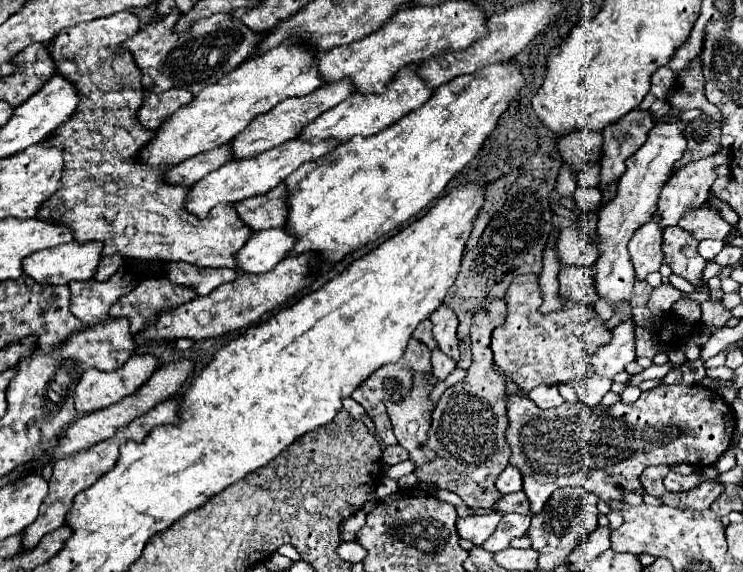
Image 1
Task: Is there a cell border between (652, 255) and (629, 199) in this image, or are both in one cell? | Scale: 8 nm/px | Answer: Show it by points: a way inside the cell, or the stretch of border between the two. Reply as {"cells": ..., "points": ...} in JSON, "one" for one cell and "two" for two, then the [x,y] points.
{"cells":"two","points":[[636,279],[636,272],[634,271],[627,246],[636,229],[647,223],[651,219],[652,213],[656,211]]}

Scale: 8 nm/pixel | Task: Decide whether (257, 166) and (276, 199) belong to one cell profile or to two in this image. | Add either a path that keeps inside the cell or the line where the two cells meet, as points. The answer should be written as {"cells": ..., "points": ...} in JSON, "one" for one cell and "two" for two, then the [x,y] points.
{"cells":"two","points":[[233,205],[256,195],[264,195],[264,193],[268,193],[268,191],[284,182]]}

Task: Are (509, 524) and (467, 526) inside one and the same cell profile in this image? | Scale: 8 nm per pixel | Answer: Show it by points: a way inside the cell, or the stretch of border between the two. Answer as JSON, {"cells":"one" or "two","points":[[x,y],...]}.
{"cells":"two","points":[[482,547],[496,532],[503,514]]}

